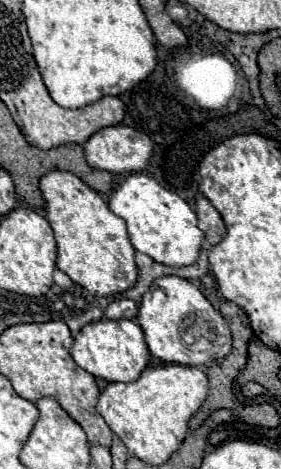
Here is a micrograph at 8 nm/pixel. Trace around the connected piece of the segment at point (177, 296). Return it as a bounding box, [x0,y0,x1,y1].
[139,276,231,366]

